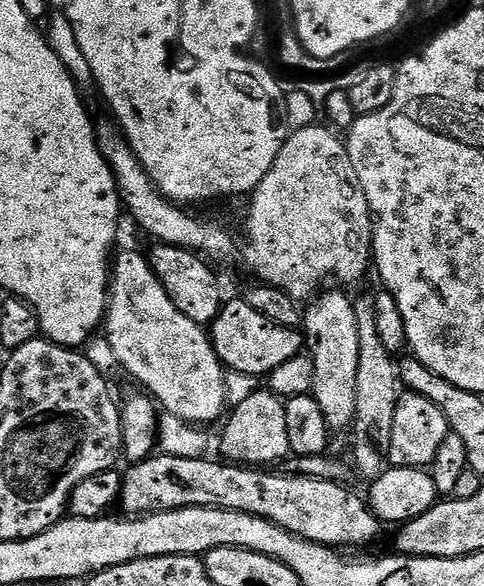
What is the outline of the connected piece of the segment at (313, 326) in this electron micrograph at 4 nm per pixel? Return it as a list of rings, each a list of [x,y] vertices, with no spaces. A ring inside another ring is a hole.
[[[321,292],[304,313],[302,337],[312,363],[310,396],[317,401],[329,430],[336,431],[349,424],[356,415],[356,384],[358,383],[358,319],[353,298],[344,293]]]

